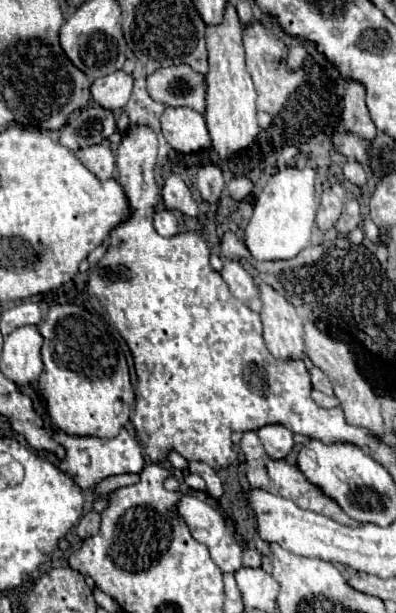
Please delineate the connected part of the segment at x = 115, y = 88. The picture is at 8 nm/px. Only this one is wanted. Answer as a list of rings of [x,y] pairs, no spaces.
[[[115,71],[107,77],[93,81],[91,97],[97,105],[101,105],[109,111],[117,111],[127,105],[131,89],[133,89],[133,77],[129,77],[123,71]]]

